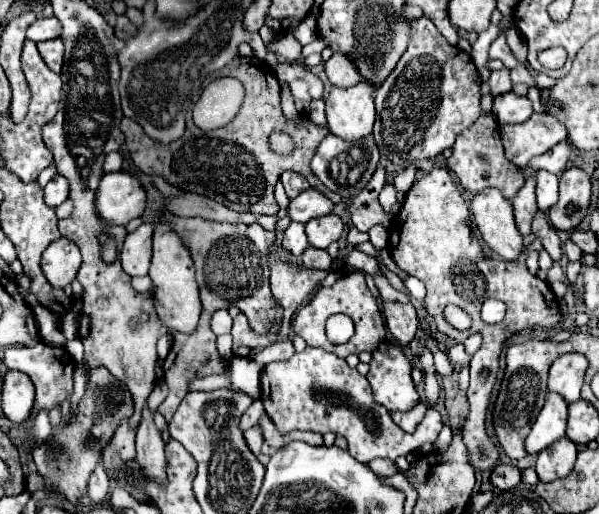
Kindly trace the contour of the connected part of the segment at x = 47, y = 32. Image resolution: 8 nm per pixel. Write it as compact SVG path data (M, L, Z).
M41 17L41 19L37 19L35 23L29 25L29 29L27 29L27 39L39 43L39 41L57 39L59 33L61 33L61 25L59 25L59 21L57 21L55 17L49 17L49 19Z

